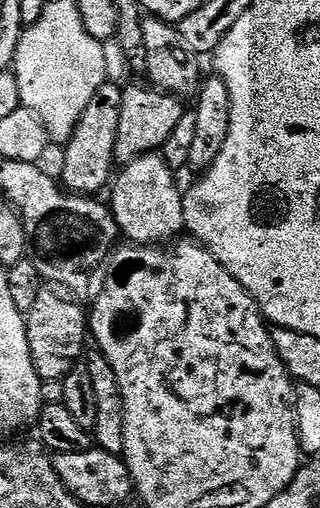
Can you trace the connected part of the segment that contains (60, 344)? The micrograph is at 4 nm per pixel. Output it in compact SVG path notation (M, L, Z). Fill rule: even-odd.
M43 288L36 297L32 310L24 316L32 364L43 382L66 378L71 368L79 365L88 346L87 311L81 310L70 298L73 297L57 289Z

